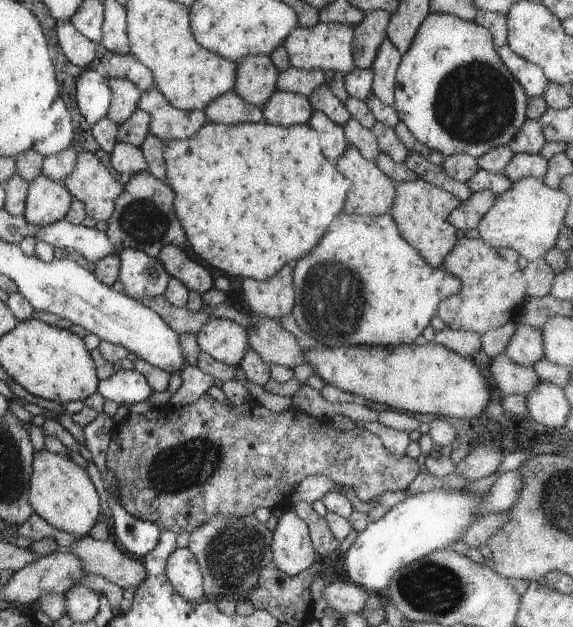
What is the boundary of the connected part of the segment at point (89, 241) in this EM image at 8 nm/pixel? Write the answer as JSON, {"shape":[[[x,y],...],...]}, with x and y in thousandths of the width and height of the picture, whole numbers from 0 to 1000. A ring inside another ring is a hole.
{"shape":[[[105,351],[87,360],[61,360],[61,364],[63,384],[80,386],[94,396],[108,396],[120,405],[133,402],[155,419],[168,419],[192,405],[206,405],[206,399],[195,391],[183,370],[168,364],[126,359],[115,351]]]}

